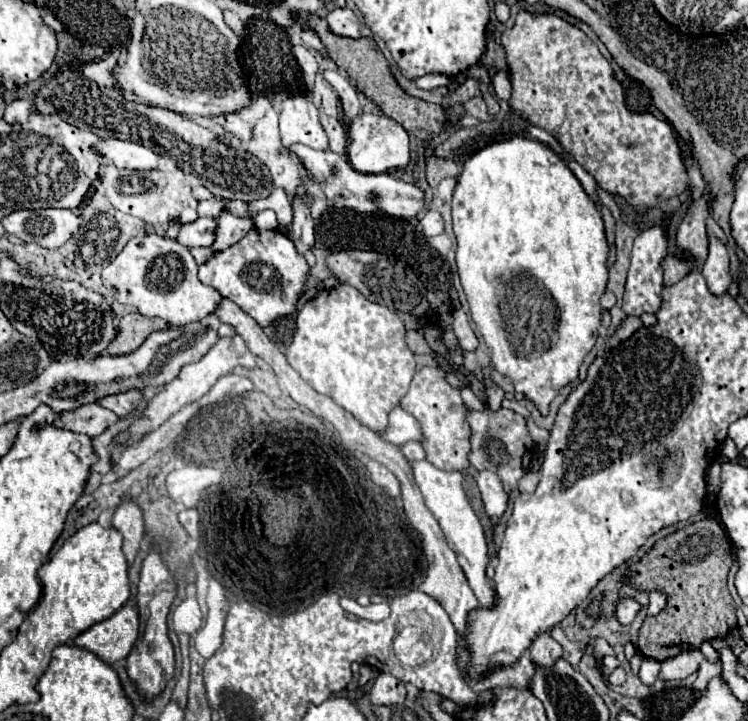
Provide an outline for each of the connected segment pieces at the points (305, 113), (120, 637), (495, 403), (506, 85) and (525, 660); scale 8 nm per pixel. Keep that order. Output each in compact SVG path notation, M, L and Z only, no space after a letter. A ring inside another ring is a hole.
M312 93L284 99L280 113L280 141L284 147L308 145L328 149L328 135L320 123L318 109L312 103Z
M124 605L106 621L92 625L74 639L74 645L94 653L104 663L128 657L138 639L138 609Z
M500 387L496 389L486 389L486 395L488 395L488 409L500 409L500 403L504 399L504 391Z
M504 73L494 75L494 79L492 79L492 87L494 87L494 93L498 95L498 99L504 99L504 101L510 99L510 91L512 91L512 87L510 87L510 79L508 79L508 75L504 75Z
M524 653L512 667L504 667L504 669L496 669L492 671L488 677L484 677L482 681L472 681L472 679L464 679L468 683L468 687L476 693L484 691L484 689L494 689L494 687L516 687L516 689L530 689L530 677L534 677L534 665L530 661L530 655Z

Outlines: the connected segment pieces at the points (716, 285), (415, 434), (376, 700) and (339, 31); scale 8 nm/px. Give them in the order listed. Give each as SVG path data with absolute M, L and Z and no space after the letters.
M710 237L710 253L708 253L708 259L702 267L702 275L708 283L710 293L714 293L714 295L726 293L730 283L732 283L730 261L728 261L726 247L714 237Z
M394 407L388 413L388 425L378 435L394 445L404 445L408 441L422 441L422 431L418 421L414 421L414 417L410 417L402 407Z
M380 673L370 689L370 701L374 705L402 705L406 699L406 687L402 681L388 673Z
M336 7L332 13L326 15L326 23L330 27L330 31L334 35L340 37L350 37L350 39L358 39L360 37L360 21L354 15L352 9L340 9Z

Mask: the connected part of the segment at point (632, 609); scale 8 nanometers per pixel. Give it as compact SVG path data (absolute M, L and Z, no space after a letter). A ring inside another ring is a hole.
M624 599L624 601L620 601L620 603L618 603L618 611L616 611L616 613L618 613L618 621L620 621L622 625L630 625L630 623L634 621L638 609L640 609L640 605L638 605L634 599Z

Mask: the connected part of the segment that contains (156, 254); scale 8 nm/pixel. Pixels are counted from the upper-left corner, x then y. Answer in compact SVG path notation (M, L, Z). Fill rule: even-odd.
M156 233L130 239L116 259L102 269L102 283L114 301L134 305L146 317L160 317L172 327L204 319L220 305L222 295L198 281L198 265L190 249Z

